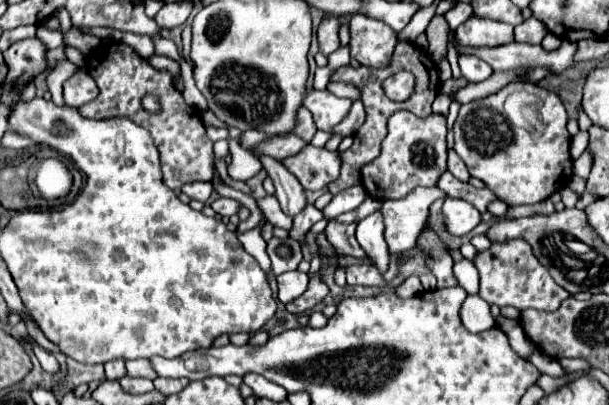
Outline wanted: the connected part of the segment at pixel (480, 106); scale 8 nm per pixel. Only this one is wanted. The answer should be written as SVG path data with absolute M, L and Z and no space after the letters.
M511 82L499 92L463 104L459 116L453 124L455 132L455 152L461 156L469 174L479 178L487 188L491 188L509 206L535 204L549 198L555 190L567 186L573 172L573 160L569 156L571 134L565 130L567 112L557 94L539 88L537 84Z

